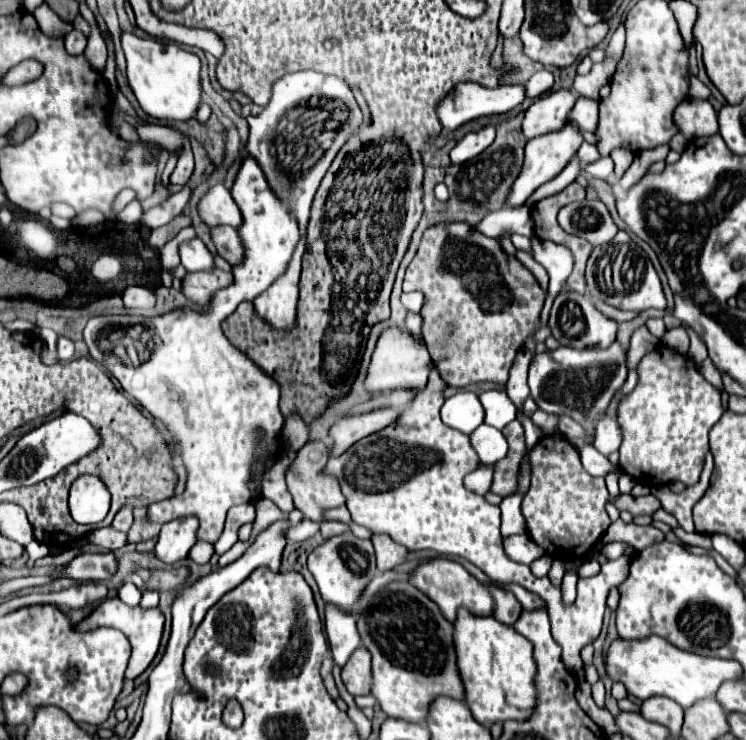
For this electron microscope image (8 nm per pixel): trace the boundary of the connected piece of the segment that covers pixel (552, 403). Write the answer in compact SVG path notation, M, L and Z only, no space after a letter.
M613 341L607 349L573 349L559 347L549 353L535 355L529 367L531 397L545 413L569 415L575 419L585 435L595 437L597 417L607 411L615 391L627 379L627 349Z

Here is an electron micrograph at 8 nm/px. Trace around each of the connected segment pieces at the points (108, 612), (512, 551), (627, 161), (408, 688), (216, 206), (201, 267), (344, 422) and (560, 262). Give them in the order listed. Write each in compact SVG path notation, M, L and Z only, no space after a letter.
M109 597L85 621L81 621L77 625L79 631L87 631L87 629L95 629L95 627L115 627L129 639L133 655L129 659L127 679L137 679L149 667L149 663L153 661L153 657L159 649L159 641L161 641L161 633L163 633L163 613L159 607L155 607L155 609L129 607L119 597Z
M513 535L509 539L503 539L505 543L505 549L507 549L507 555L517 561L517 563L523 563L523 565L531 565L535 559L539 559L543 555L541 547L537 547L529 535Z
M613 149L611 159L615 163L615 177L621 177L633 161L633 155L627 155L627 149Z
M409 581L389 583L375 597L371 609L359 619L359 633L363 645L373 655L373 689L371 693L377 697L381 709L395 719L403 719L409 723L425 723L429 715L431 703L445 695L457 701L465 699L465 687L459 675L457 659L455 659L455 643L453 643L453 625L443 617L439 607Z
M215 185L199 203L199 215L209 227L217 225L231 225L239 229L243 223L241 211L231 197L231 193L223 185Z
M193 239L187 241L179 247L179 255L181 255L181 265L189 271L189 273L197 273L197 271L213 271L215 269L215 259L209 253L209 249L205 247L205 243L201 239Z
M379 407L379 409L367 411L367 413L355 415L355 417L339 419L329 431L329 435L335 439L335 443L333 443L333 457L345 453L359 439L363 439L363 437L367 437L371 433L377 433L377 431L397 423L399 415L401 415L401 409Z
M531 237L531 239L533 239L533 247L535 247L535 261L541 263L549 273L549 293L547 293L547 298L540 314L541 323L546 325L553 299L559 295L563 283L571 275L575 259L573 259L571 251L567 247L563 247L563 245L557 245L557 243L551 243L551 241L541 241L537 237Z

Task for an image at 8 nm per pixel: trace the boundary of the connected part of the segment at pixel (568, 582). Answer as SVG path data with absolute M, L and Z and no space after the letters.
M567 571L565 577L563 577L563 585L561 585L561 591L563 591L563 599L567 599L567 603L573 603L575 601L575 595L577 595L577 573L575 571Z

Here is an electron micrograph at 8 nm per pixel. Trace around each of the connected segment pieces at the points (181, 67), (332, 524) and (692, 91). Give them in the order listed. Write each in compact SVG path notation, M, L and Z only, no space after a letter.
M121 31L121 47L127 57L129 85L141 109L157 121L189 121L201 105L201 61L195 53L177 47L173 41L143 39L135 33Z
M325 521L325 523L321 523L321 529L319 529L323 539L335 537L339 533L345 533L345 531L349 531L349 527L345 523L339 523L339 521Z
M687 75L689 79L689 91L687 95L693 99L709 99L709 89L695 77L695 75Z

